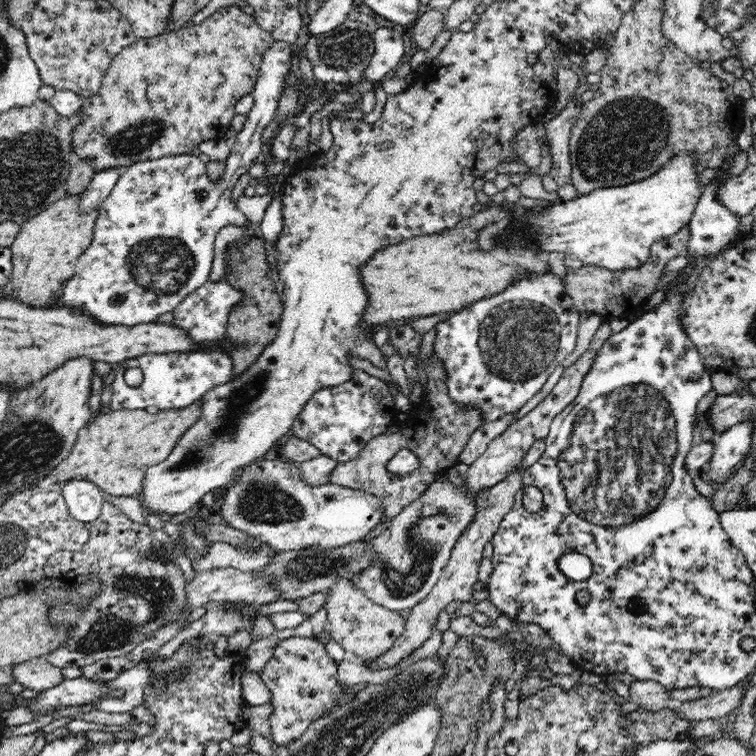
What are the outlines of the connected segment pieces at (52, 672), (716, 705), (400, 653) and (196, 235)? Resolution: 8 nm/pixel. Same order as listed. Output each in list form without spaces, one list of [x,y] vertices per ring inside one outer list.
[[[43,658],[24,661],[20,664],[15,664],[13,668],[14,681],[22,684],[23,688],[30,688],[38,692],[58,686],[65,680],[61,668],[52,666]]]
[[[738,685],[720,692],[715,690],[706,698],[683,702],[677,710],[677,716],[682,720],[696,723],[708,718],[723,721],[739,706],[744,693],[744,689]]]
[[[516,468],[504,480],[494,484],[492,488],[486,488],[486,490],[480,490],[480,492],[474,494],[476,505],[478,505],[478,514],[474,516],[474,520],[472,520],[468,529],[464,530],[461,538],[454,544],[450,560],[444,566],[444,570],[442,570],[438,582],[434,584],[432,592],[411,608],[412,612],[406,619],[404,632],[394,641],[394,644],[377,659],[363,663],[368,670],[382,671],[383,668],[392,668],[392,666],[400,664],[404,658],[408,658],[412,650],[420,648],[420,645],[431,637],[431,632],[436,626],[438,614],[442,614],[442,611],[445,610],[450,602],[460,600],[461,602],[469,601],[475,603],[472,599],[472,586],[478,581],[479,566],[484,560],[482,550],[484,550],[485,544],[492,542],[504,515],[514,510],[515,501],[523,488],[521,473],[520,468]]]
[[[274,41],[273,45],[268,48],[268,52],[264,54],[262,58],[262,64],[259,67],[259,73],[256,79],[256,84],[254,85],[254,90],[252,92],[253,96],[253,106],[251,110],[247,113],[247,121],[244,123],[241,131],[234,137],[235,140],[231,142],[231,150],[226,162],[226,168],[224,177],[220,180],[209,180],[207,169],[205,168],[204,162],[200,161],[200,158],[192,155],[191,152],[179,154],[179,155],[166,155],[162,158],[157,158],[156,160],[146,160],[144,162],[138,162],[132,166],[126,167],[125,171],[120,175],[120,178],[116,181],[112,193],[100,204],[97,208],[98,216],[96,217],[94,228],[92,229],[92,242],[90,246],[79,256],[75,266],[75,273],[62,284],[62,290],[58,290],[60,293],[60,298],[58,302],[54,302],[52,305],[68,305],[68,306],[78,306],[80,309],[84,309],[86,313],[92,314],[92,319],[96,319],[98,323],[106,323],[106,325],[122,325],[122,326],[134,326],[137,324],[144,324],[147,322],[154,322],[158,316],[166,314],[166,312],[173,312],[174,308],[188,296],[194,290],[200,288],[204,282],[210,276],[210,269],[212,268],[212,260],[214,260],[214,238],[220,228],[232,224],[232,226],[246,226],[247,216],[236,208],[236,205],[232,199],[232,188],[238,182],[238,178],[242,176],[257,159],[262,152],[262,130],[268,126],[269,122],[272,122],[274,114],[278,110],[278,101],[282,96],[284,91],[284,86],[286,86],[286,78],[290,74],[290,68],[293,65],[293,53],[292,48],[287,42],[284,41]]]

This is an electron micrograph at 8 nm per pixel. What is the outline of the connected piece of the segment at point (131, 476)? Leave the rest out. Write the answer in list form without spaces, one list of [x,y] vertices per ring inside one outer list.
[[[200,401],[181,410],[103,410],[80,430],[71,454],[48,474],[42,475],[41,482],[87,480],[109,496],[139,494],[146,472],[172,454],[176,441],[200,420],[200,416]]]

